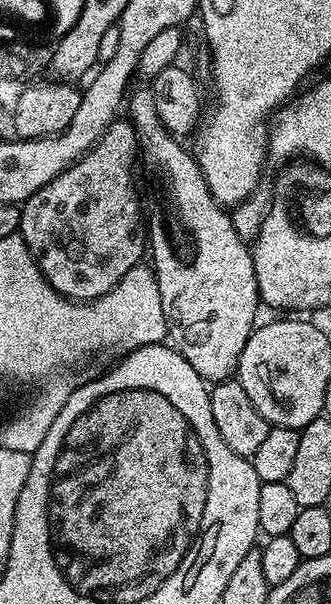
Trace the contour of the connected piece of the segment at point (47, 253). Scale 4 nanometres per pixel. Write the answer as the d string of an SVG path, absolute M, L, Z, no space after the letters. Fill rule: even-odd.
M116 118L101 134L99 141L77 163L71 164L61 174L57 174L57 178L53 178L53 182L41 186L41 190L37 190L37 194L33 194L28 200L23 201L19 214L18 235L22 236L23 241L29 246L41 274L51 283L53 290L59 292L60 296L66 296L68 300L78 300L80 302L97 300L109 290L113 290L117 286L117 282L121 282L121 278L125 274L129 274L129 270L133 270L135 265L144 259L145 228L143 232L143 208L139 205L139 192L135 189L135 156L137 160L137 153L140 148L141 137L135 131L135 125L131 123L130 119Z

